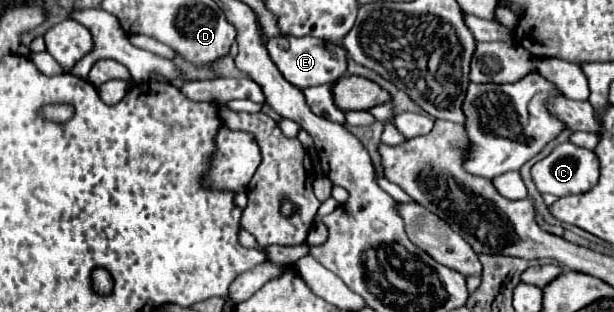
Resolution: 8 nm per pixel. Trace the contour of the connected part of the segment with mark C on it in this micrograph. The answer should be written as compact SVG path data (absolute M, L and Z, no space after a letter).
M560 143L552 149L550 155L534 163L530 169L530 177L540 193L552 193L556 197L576 195L592 189L598 181L598 157L594 157L594 151L572 145L572 143Z

